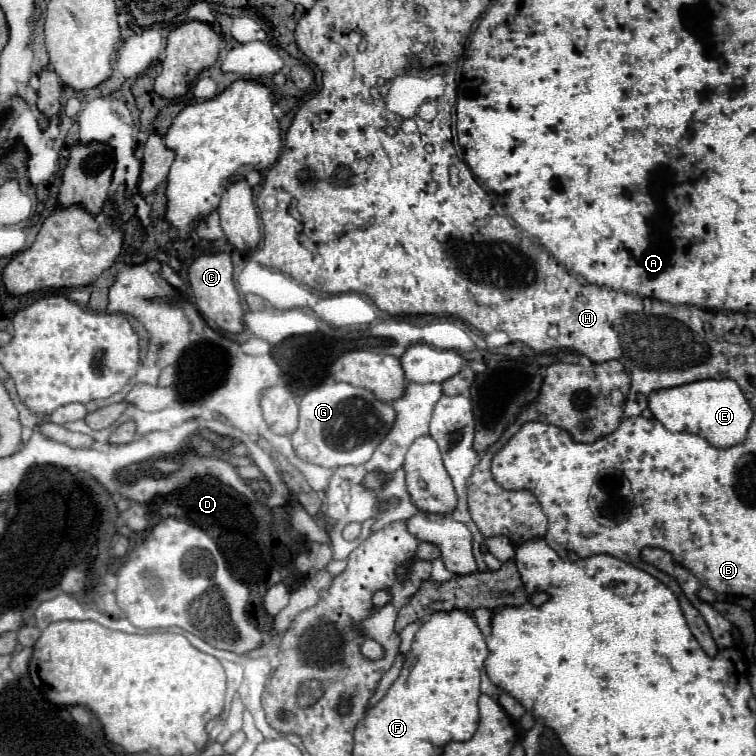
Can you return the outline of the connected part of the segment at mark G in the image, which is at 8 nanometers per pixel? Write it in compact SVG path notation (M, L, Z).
M324 382L302 398L300 426L290 440L302 460L324 468L364 464L372 458L376 446L388 436L394 420L396 412L392 406L384 400L378 400L370 390L344 382Z

